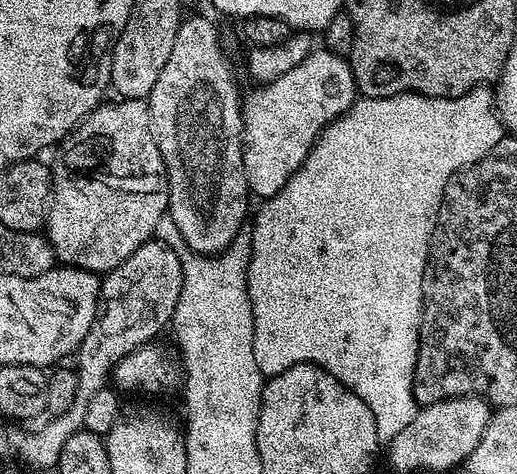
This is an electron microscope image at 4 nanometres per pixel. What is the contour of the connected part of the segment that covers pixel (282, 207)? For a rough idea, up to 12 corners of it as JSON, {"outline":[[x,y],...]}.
{"outline":[[407,92],[356,99],[250,225],[253,355],[389,442],[427,228]]}

